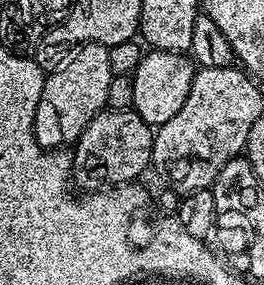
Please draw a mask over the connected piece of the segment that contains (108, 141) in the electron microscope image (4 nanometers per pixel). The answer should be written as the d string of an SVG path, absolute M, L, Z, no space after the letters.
M133 108L100 111L72 147L73 185L82 192L101 192L138 180L146 169L151 169L154 135L155 131Z

